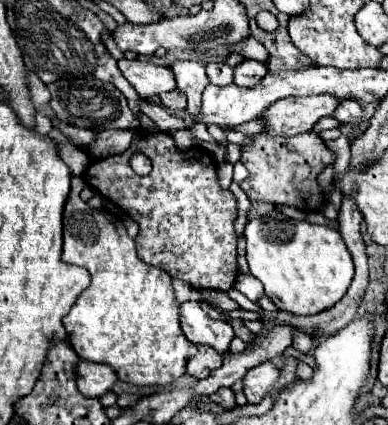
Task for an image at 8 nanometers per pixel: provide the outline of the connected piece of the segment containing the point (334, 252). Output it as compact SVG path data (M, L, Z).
M280 211L250 221L244 231L250 273L264 285L272 303L294 315L316 315L336 305L348 291L354 265L340 233L328 225L288 219Z

